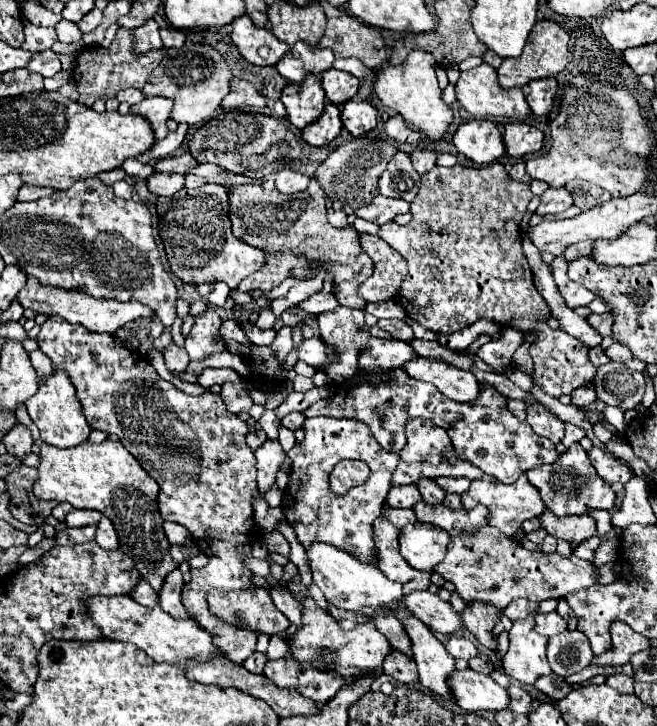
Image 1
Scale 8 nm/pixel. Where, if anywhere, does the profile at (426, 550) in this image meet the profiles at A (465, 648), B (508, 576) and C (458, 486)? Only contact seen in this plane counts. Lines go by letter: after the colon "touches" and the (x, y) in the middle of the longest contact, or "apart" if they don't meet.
A: apart
B: touches (444, 557)
C: apart

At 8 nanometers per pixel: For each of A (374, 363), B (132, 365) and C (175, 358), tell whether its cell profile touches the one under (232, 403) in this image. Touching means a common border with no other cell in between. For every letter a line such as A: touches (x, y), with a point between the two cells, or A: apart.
A: apart
B: touches (225, 405)
C: apart

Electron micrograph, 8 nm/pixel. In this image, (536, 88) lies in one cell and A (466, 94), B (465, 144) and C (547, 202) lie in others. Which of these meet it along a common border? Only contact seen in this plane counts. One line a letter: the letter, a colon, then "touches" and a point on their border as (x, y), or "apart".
A: touches (527, 102)
B: apart
C: apart

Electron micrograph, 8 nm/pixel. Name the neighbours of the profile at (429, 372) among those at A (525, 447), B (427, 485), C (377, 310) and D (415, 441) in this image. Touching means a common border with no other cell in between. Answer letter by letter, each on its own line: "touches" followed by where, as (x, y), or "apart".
A: touches (440, 391)
B: apart
C: apart
D: apart

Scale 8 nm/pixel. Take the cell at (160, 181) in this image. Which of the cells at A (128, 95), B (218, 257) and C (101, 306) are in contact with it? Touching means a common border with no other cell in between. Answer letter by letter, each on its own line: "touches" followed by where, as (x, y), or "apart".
A: apart
B: touches (160, 195)
C: apart

